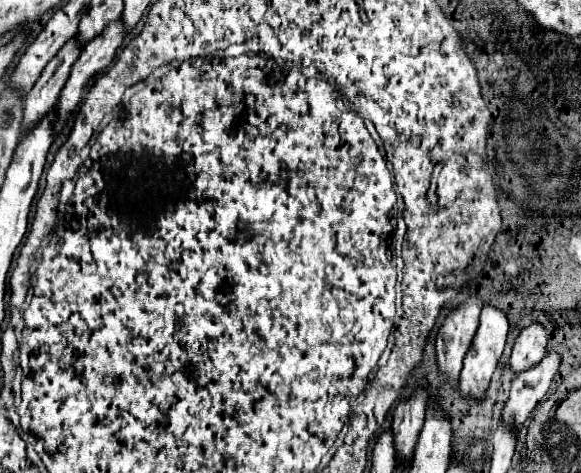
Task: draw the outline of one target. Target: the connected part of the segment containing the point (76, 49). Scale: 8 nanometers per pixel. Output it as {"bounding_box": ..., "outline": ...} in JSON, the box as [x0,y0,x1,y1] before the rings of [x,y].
{"bounding_box":[22,37,82,135],"outline":[[[74,37],[58,51],[56,57],[44,67],[42,75],[34,83],[32,91],[24,99],[24,121],[22,121],[22,135],[44,115],[50,111],[52,105],[56,105],[60,91],[64,83],[70,77],[72,65],[82,53],[82,45],[74,41]]]}

